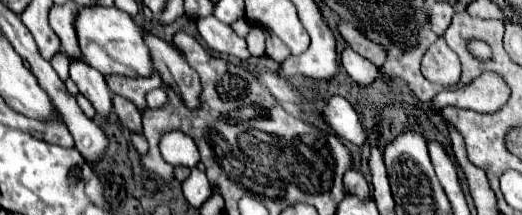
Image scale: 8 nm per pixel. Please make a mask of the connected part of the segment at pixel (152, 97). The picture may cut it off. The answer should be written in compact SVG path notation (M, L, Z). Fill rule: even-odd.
M153 89L147 93L147 105L150 108L163 107L165 103L169 103L169 99L167 99L167 93L163 89Z

